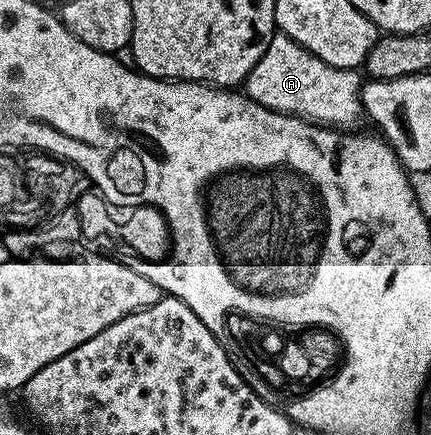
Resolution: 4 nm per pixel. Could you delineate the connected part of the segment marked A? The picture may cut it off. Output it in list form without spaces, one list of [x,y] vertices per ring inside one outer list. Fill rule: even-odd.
[[[274,32],[267,51],[251,67],[243,82],[243,92],[255,103],[276,113],[301,117],[305,121],[338,131],[353,131],[363,121],[361,87],[363,77],[356,69],[336,69],[323,63],[285,33]]]

